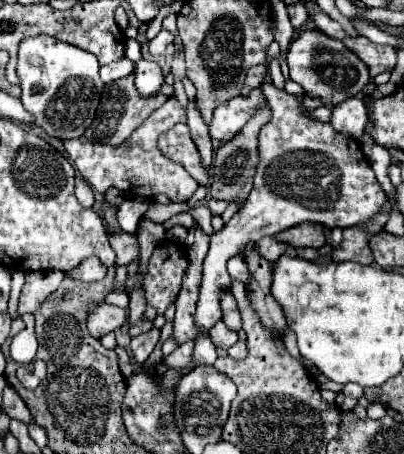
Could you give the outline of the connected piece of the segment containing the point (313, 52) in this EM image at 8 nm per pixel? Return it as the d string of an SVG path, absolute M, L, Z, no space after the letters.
M305 24L297 30L297 36L289 44L287 62L291 80L301 84L305 88L305 94L319 96L333 104L339 104L345 98L361 92L363 86L371 80L367 64L353 50L347 50L347 46L343 46L341 40L327 36L313 24Z

